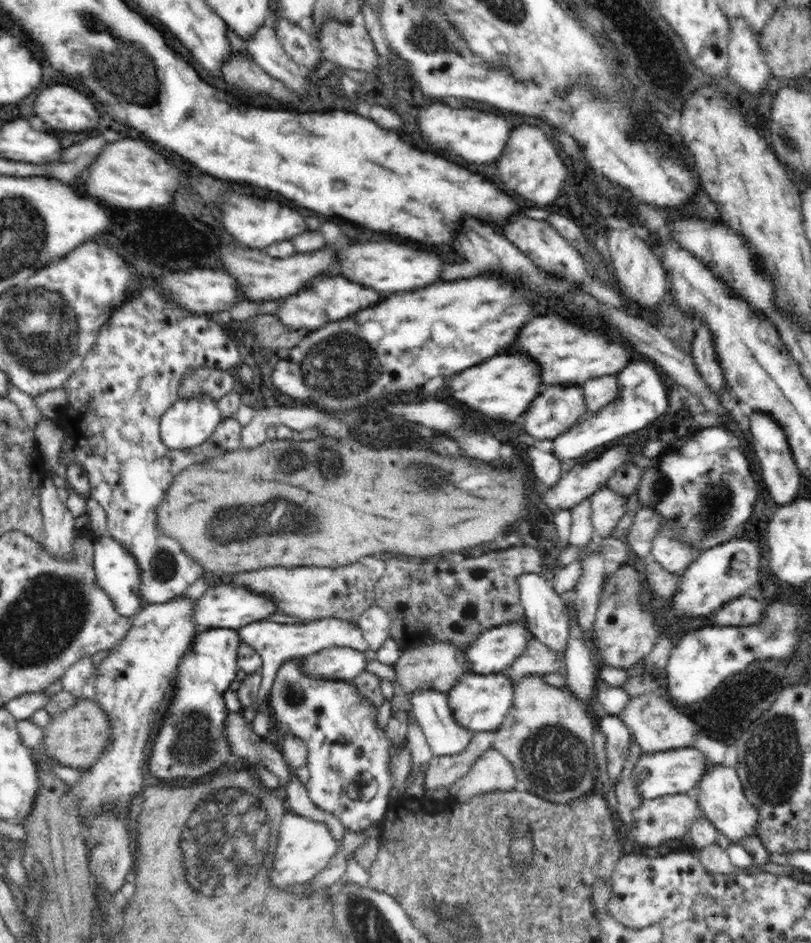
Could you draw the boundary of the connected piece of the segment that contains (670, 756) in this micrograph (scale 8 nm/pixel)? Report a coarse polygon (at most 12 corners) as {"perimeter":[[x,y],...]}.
{"perimeter":[[696,748],[644,753],[644,800],[692,793],[712,765]]}

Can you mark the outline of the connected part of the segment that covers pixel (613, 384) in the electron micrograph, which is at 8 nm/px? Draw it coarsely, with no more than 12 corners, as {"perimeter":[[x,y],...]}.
{"perimeter":[[612,374],[586,380],[588,414],[619,397]]}

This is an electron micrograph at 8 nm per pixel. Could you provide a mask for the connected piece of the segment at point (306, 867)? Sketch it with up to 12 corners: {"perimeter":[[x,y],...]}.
{"perimeter":[[286,814],[269,880],[308,883],[337,853],[324,823]]}

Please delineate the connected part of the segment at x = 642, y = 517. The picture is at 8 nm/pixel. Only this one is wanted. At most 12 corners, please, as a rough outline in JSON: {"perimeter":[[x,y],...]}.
{"perimeter":[[638,508],[623,540],[640,560],[651,558],[662,522],[658,511]]}

